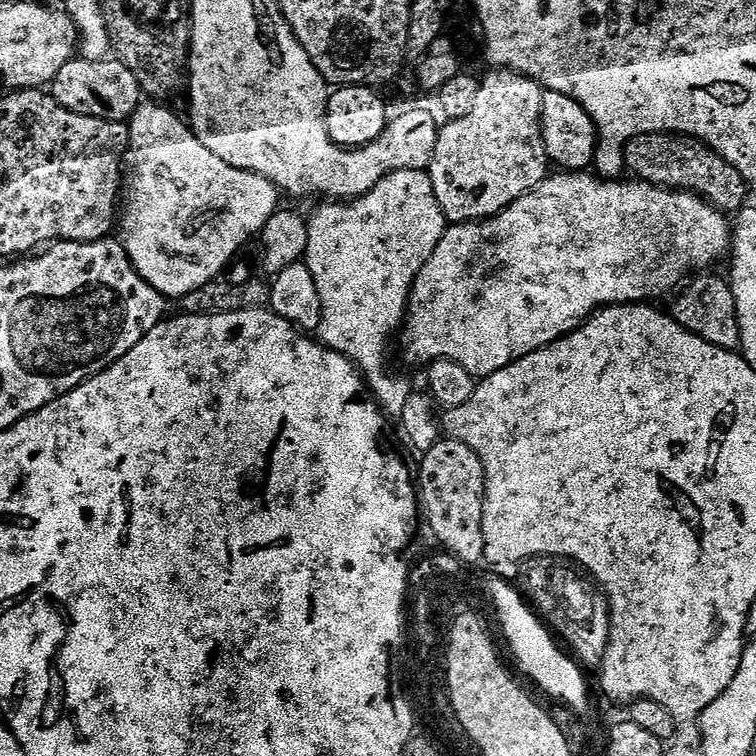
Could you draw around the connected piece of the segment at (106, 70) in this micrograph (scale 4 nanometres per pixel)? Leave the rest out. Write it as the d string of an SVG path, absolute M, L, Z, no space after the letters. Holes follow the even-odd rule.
M71 58L54 74L50 95L60 108L82 114L86 118L102 118L127 122L142 103L142 89L138 78L119 58L86 60ZM141 96L141 97L140 97Z

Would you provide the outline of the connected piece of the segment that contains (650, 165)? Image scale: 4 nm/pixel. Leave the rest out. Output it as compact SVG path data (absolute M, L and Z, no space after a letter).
M647 132L630 138L622 153L622 164L633 177L645 184L657 184L659 188L671 188L692 192L707 200L714 208L725 214L735 214L745 207L749 199L748 181L726 162L708 144L693 136L681 136L671 132Z

